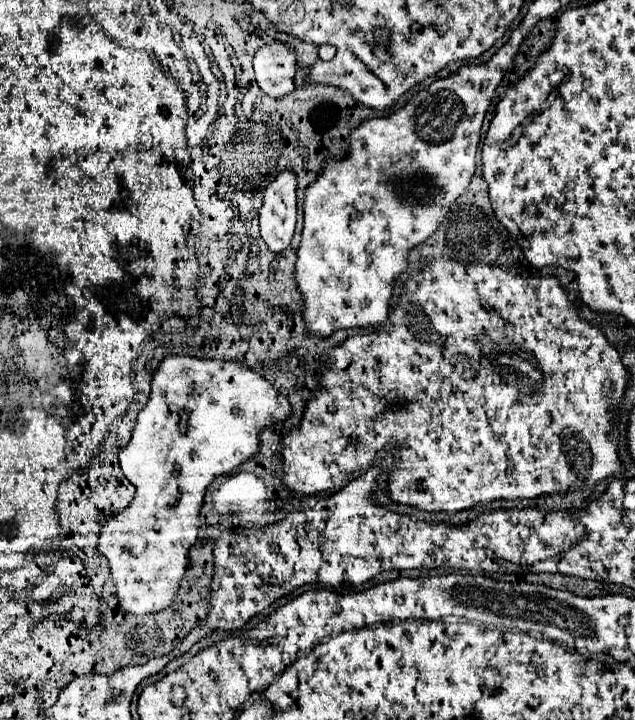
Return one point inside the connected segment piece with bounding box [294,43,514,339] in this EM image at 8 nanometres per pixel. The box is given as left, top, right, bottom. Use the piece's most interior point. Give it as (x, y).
(362, 217)

